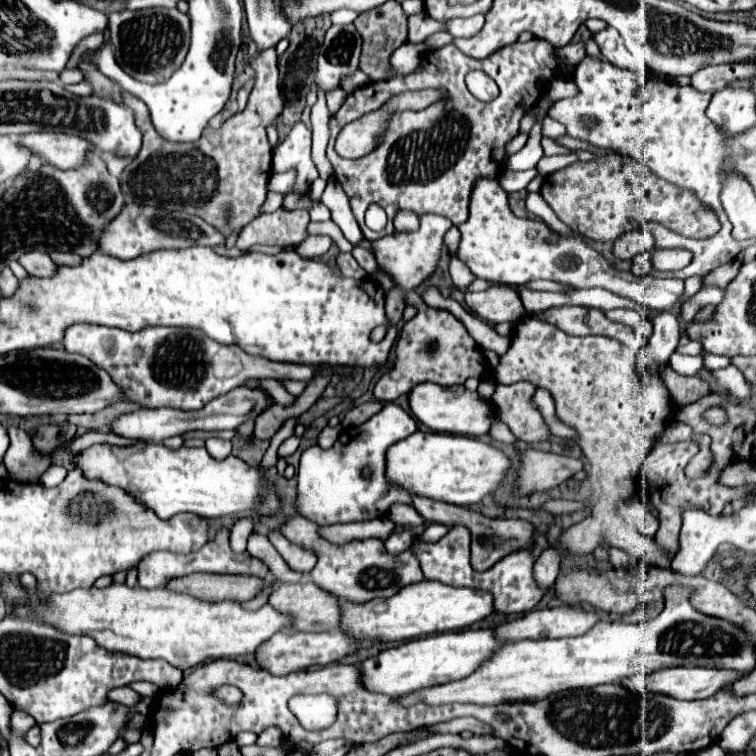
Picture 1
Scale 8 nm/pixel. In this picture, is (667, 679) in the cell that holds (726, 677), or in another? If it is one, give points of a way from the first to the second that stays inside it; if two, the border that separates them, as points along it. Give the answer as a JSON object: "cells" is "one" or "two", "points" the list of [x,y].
{"cells":"one","points":[[718,679],[681,688]]}

